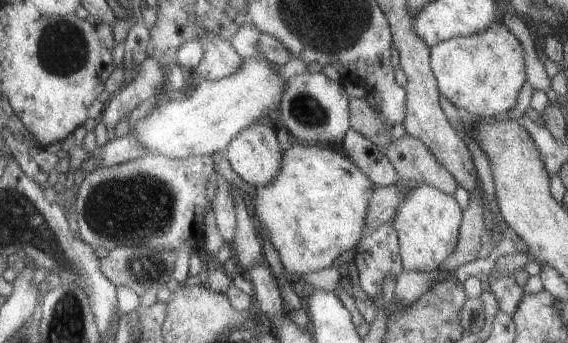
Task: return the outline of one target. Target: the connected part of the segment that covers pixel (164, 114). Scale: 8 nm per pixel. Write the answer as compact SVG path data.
M244 57L233 75L217 81L199 80L196 90L189 97L169 96L157 111L151 111L141 118L133 132L146 148L146 154L187 159L192 155L215 156L215 152L225 153L240 131L260 121L270 121L269 116L277 113L286 82L273 62L263 57Z

